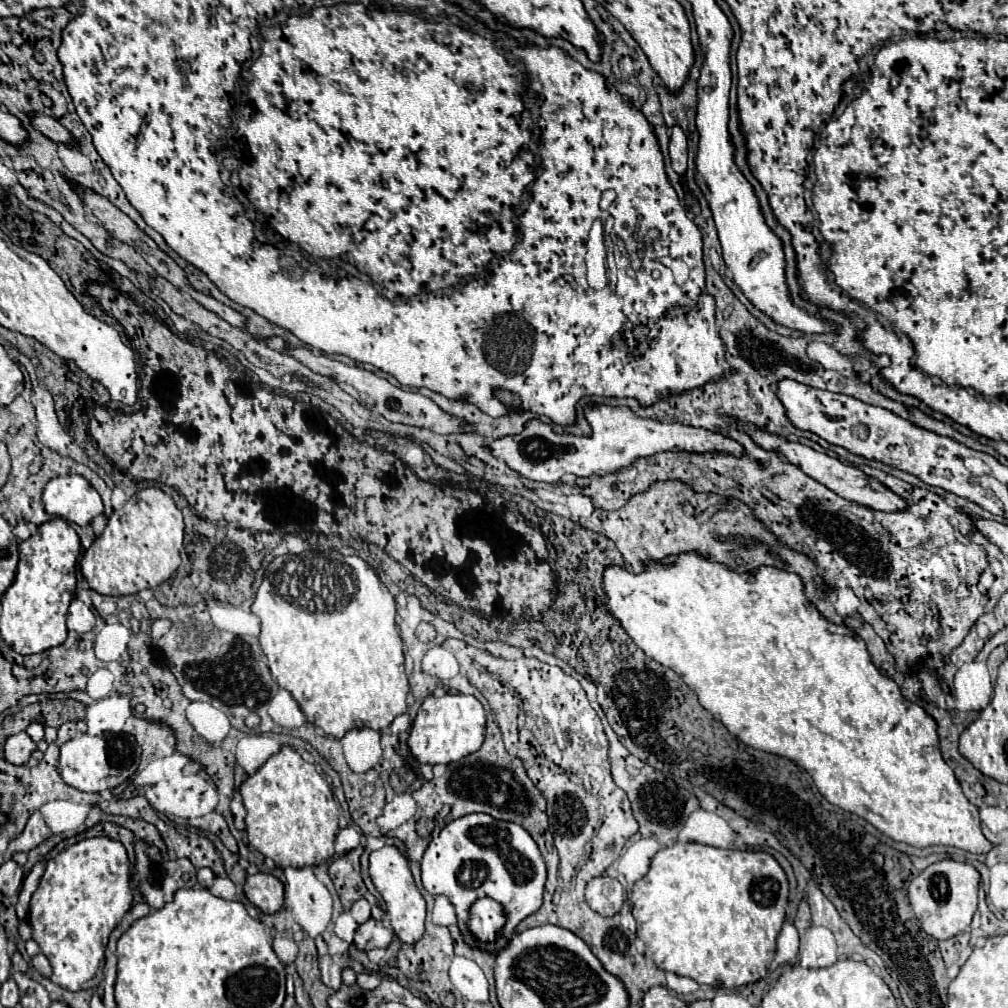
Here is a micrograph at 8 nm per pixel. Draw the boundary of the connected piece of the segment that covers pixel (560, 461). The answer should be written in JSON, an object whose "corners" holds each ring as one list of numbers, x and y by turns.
{"corners":[[587,405,585,419,591,425,589,437,575,437,565,433,555,433,541,419,531,419,525,423,523,431,517,435,505,435,489,443,491,455,503,459,513,471,531,481,559,483,565,473,573,473,577,477,591,475,609,475,623,467,629,467,639,457,649,457,661,451,673,451,675,447,681,451,729,451,731,455,741,455,743,447,713,431,687,427,681,423,663,423,657,419,645,419,635,415,629,407,609,407,609,405]]}

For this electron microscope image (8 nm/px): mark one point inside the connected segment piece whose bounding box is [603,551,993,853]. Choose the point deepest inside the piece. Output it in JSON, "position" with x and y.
{"position":[783,679]}

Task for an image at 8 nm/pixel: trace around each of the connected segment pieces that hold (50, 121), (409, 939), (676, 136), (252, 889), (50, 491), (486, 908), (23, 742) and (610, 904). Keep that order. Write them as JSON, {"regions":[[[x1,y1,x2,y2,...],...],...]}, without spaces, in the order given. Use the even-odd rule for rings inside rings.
{"regions":[[[35,113,35,115,31,115,31,121,33,121,33,125,35,125,43,135,47,135,51,141,55,141,55,143,65,143,65,145,75,147,73,135,71,135,57,119]],[[383,845,369,855,369,875,375,889,381,893,383,901,387,903,387,913,393,931,399,935,401,943,415,943,423,937,423,921,425,921,425,899,421,897,413,875,409,871,407,859,395,845]],[[681,127,671,129,671,143,669,143,669,155,671,155,671,167,681,177,687,171,687,139]],[[247,875,243,891,245,897,263,913,277,913,283,907,283,883,273,875]],[[81,475,55,477,45,487,45,511,77,525,89,525,103,513,99,493]],[[483,897,471,907,469,929,479,941,495,941,503,925,505,925,505,913,497,901]],[[21,731,21,733,7,739,5,759,13,765,25,765,35,749,37,749,37,745,31,741,31,737,25,731]],[[611,877,591,879,585,897,589,907,605,917,613,917,623,907,623,887,617,879]]]}

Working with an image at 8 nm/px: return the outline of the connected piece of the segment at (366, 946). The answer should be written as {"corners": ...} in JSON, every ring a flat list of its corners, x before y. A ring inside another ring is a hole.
{"corners":[[369,919,367,923,357,927,353,945,359,951,371,951,371,949,387,949,393,939,393,931,383,925,383,921]]}

